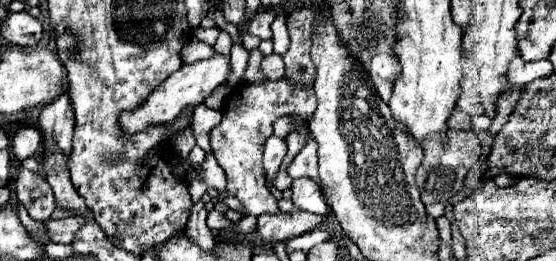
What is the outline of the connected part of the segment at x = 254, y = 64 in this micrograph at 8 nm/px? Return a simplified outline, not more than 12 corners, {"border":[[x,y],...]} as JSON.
{"border":[[258,48],[250,50],[242,82],[262,84],[266,80],[260,70],[262,54]]}

